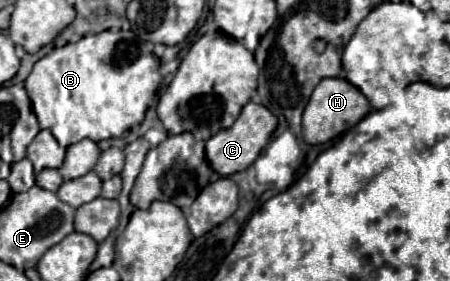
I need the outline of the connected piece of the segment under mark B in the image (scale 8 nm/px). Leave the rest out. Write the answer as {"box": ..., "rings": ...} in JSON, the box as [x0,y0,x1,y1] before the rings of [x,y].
{"box":[25,16,161,147],"rings":[[[116,16],[113,24],[101,33],[81,37],[77,43],[55,47],[33,65],[31,75],[25,79],[39,127],[49,129],[63,147],[81,139],[121,137],[129,127],[143,121],[149,101],[161,83],[153,43],[139,41],[131,33],[126,16]]]}

